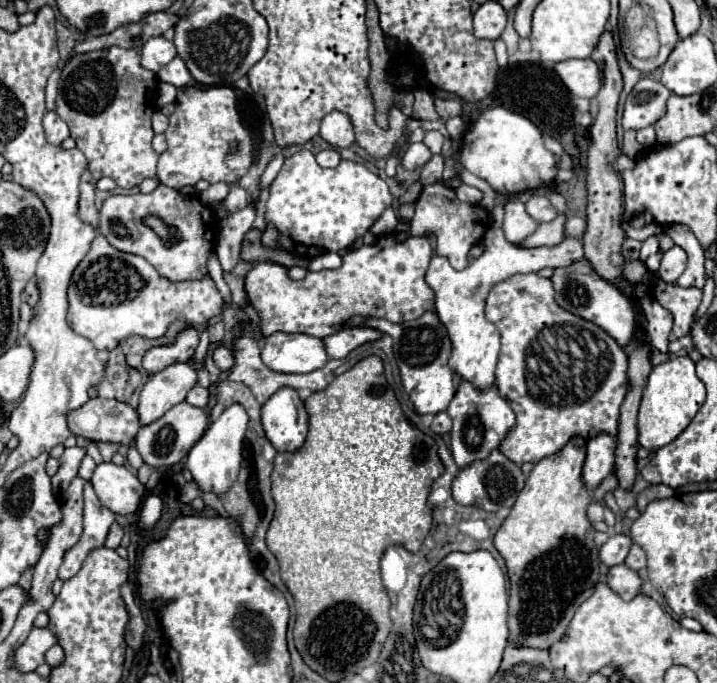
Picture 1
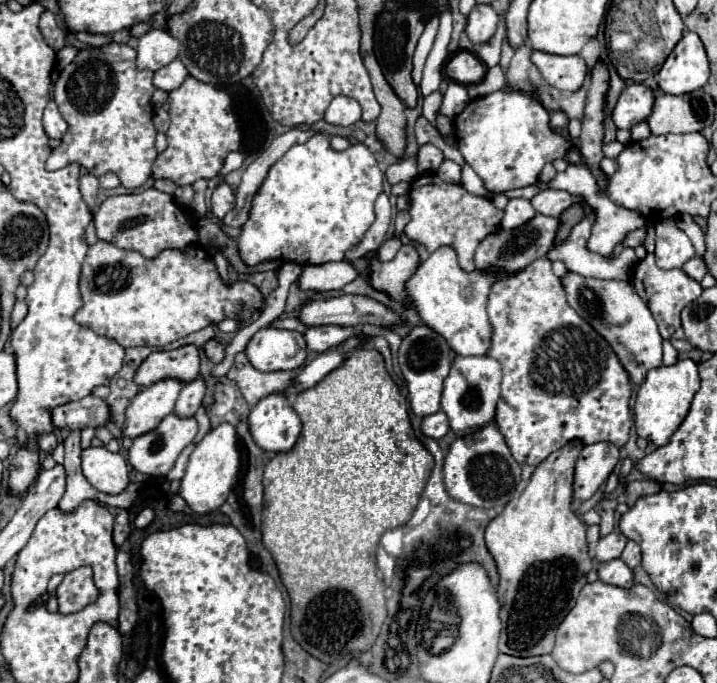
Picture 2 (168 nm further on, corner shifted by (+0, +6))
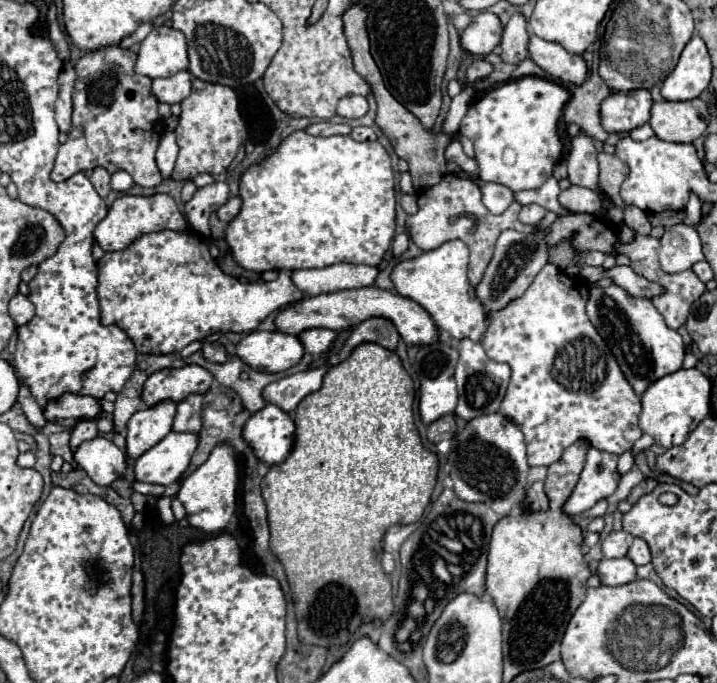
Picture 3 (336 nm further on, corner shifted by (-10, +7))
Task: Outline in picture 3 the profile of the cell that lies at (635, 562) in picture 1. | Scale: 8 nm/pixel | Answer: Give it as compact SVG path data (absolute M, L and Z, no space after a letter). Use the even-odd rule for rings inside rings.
M634 538L634 544L632 544L630 550L628 550L628 558L630 558L636 566L648 564L648 562L650 562L650 548L648 548L648 544L646 544L642 538Z

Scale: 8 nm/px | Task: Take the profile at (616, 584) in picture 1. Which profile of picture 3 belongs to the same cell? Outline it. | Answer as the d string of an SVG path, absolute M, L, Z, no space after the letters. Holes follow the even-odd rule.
M602 558L596 570L600 584L606 586L620 586L636 580L636 566L630 558L616 558L616 560L606 560Z

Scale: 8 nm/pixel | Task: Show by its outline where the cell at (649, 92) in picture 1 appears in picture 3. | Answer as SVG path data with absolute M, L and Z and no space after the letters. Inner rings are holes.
M648 90L632 92L612 92L600 104L602 128L608 134L630 132L650 120L652 98Z

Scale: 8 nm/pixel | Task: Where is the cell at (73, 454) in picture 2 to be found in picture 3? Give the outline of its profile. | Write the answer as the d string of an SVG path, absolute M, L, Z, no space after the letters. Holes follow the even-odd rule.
M82 420L76 424L74 432L72 432L72 440L70 446L72 450L78 448L78 444L82 444L84 440L92 440L98 436L98 428L96 428L96 420Z

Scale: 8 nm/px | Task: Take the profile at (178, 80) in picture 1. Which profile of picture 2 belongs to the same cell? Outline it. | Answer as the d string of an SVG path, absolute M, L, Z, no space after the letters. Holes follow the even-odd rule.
M174 59L172 63L164 65L162 69L158 69L158 71L154 73L154 85L156 85L158 89L170 93L172 89L176 89L176 87L182 85L184 77L188 77L188 71L186 71L184 63L182 63L180 59Z

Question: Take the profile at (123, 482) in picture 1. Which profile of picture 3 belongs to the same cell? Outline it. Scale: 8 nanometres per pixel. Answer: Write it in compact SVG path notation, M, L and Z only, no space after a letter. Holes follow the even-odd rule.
M104 436L82 442L74 450L74 460L98 486L110 486L126 472L126 452Z

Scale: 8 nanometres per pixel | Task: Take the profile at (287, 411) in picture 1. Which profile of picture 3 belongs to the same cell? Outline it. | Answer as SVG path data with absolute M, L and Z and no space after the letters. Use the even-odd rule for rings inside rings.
M268 404L248 418L242 428L242 438L252 446L260 462L280 464L292 450L294 430L290 414L274 408L274 404Z

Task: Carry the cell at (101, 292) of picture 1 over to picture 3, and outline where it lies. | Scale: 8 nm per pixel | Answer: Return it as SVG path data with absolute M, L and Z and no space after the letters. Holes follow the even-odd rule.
M190 228L182 232L160 230L142 234L120 252L106 252L102 262L98 262L98 300L102 324L120 326L140 354L174 354L190 342L204 340L214 332L252 332L268 314L302 298L304 292L292 284L290 272L286 270L282 270L272 282L254 284L242 284L224 274L212 260L206 238Z

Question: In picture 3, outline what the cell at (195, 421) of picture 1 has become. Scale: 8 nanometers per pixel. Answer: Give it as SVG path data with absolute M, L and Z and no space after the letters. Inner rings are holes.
M170 432L164 440L144 452L134 464L134 476L140 482L168 486L188 468L198 436L190 432Z

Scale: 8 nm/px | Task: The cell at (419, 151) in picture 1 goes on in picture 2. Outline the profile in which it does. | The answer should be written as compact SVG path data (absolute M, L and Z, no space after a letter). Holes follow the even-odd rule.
M432 143L420 145L418 149L418 171L420 173L436 173L442 161L444 161L444 155L440 153L436 145Z

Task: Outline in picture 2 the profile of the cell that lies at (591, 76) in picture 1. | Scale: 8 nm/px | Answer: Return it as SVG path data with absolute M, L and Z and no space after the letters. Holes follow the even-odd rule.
M532 53L532 61L542 73L542 77L556 89L562 91L578 91L586 77L588 77L588 67L580 55L550 55L550 53Z

